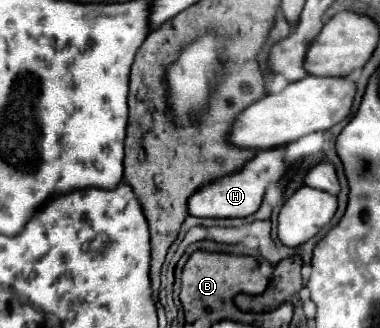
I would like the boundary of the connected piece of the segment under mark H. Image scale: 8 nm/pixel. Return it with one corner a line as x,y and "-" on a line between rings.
284,148
276,150
262,150
240,168
240,172
232,172
232,176
224,176
216,180
216,184
204,184
200,192
192,194
188,200
188,212
190,216
200,216
200,218
246,218
254,214
260,208
264,190
270,182
280,180
282,174
286,172
286,162
282,160

